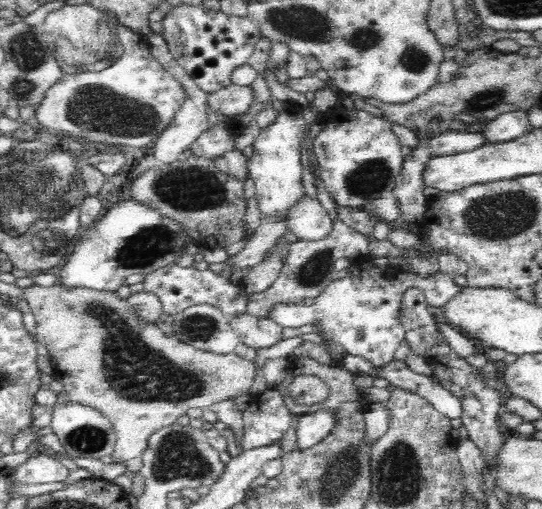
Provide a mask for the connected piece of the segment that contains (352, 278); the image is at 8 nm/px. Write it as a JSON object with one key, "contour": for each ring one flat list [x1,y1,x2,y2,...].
{"contour":[[368,257,351,262,347,276,335,278,325,289,315,298,313,305,277,305,271,311,271,318,283,327,305,327,305,325,315,325,320,331,337,345,341,345,347,354,359,355,371,362,374,367,383,367,393,361,393,356,399,343,406,339,406,329,402,322,401,301,407,289,419,288,424,291,427,301,433,306,441,307,448,299,451,299,461,287,454,281,454,276,438,271,431,276,419,277,416,273,408,273,398,270,396,267,387,265,377,267]]}

